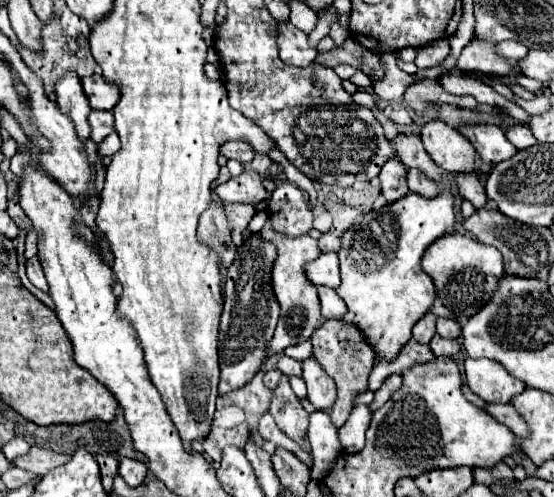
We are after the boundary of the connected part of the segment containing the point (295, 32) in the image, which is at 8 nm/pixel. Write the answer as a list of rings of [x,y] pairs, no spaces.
[[[278,24],[278,50],[280,60],[290,66],[308,66],[316,56],[318,50],[310,46],[308,36],[298,30],[294,24]]]

